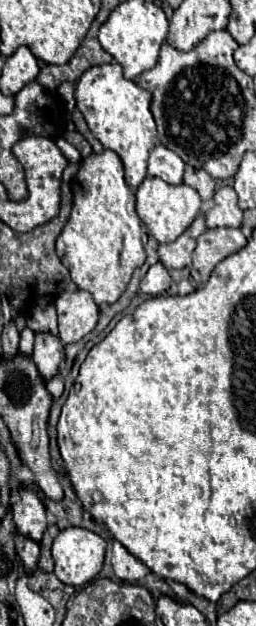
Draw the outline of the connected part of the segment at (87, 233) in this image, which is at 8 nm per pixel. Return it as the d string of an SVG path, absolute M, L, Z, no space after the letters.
M103 150L101 154L91 154L83 158L79 172L71 180L73 206L67 224L57 236L55 250L63 266L69 270L71 280L93 294L97 304L113 304L125 292L135 268L145 262L145 248L141 244L141 220L135 212L135 188L127 186L123 180L123 162L113 150Z

